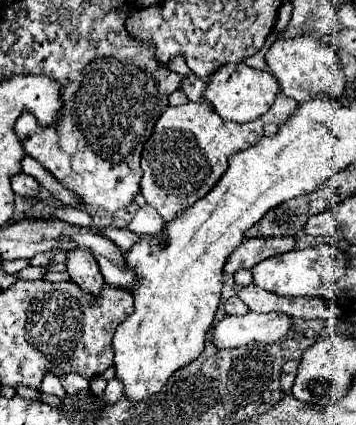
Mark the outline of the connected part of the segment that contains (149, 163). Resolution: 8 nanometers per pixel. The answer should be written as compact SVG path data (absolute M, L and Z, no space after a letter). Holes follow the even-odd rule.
M278 93L270 109L252 123L224 121L206 103L186 103L168 107L154 125L152 137L142 151L142 195L166 221L172 221L178 211L188 209L202 199L224 175L228 157L236 151L248 149L264 137L262 127L267 123L282 123L294 109L296 101ZM282 99L282 101L280 101Z

